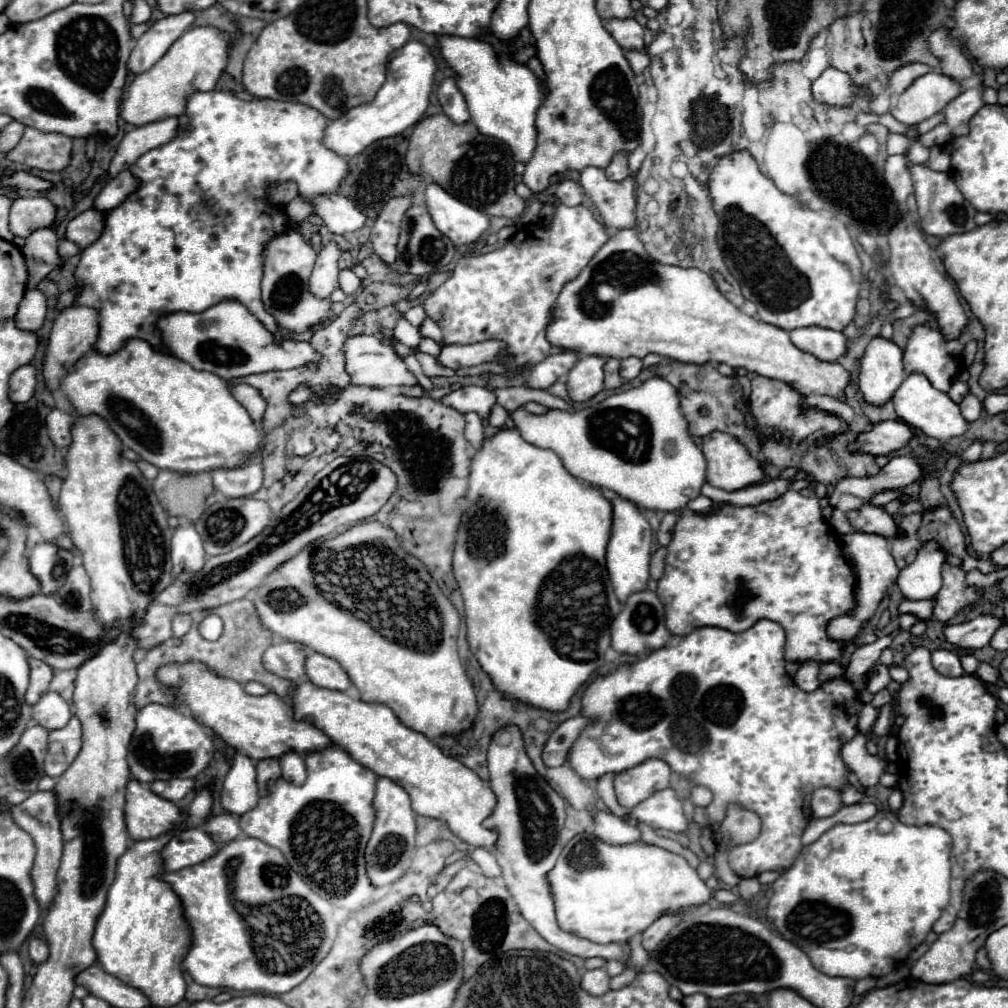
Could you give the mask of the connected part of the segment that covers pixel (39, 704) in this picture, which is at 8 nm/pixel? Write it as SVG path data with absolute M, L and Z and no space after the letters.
M46 691L32 707L32 717L36 719L38 725L42 725L44 729L52 731L52 729L60 729L62 725L66 725L66 721L70 721L72 711L70 705L54 691Z

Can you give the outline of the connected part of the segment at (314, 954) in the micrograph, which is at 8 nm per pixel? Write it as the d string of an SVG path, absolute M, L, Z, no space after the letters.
M252 837L234 839L222 845L216 855L208 857L206 861L174 873L164 871L158 877L166 881L182 901L184 917L192 935L192 943L182 965L200 985L234 991L262 991L274 995L288 993L312 973L312 969L328 955L334 943L330 903L324 897L318 897L288 865L286 857L264 841Z

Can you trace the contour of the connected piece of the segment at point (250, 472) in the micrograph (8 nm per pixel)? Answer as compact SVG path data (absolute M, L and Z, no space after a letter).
M262 455L252 457L244 469L232 469L232 471L218 469L212 471L210 475L214 489L228 499L252 495L262 485Z

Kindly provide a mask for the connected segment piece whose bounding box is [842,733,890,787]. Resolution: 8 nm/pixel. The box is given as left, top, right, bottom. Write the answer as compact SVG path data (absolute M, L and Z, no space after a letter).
M858 733L844 749L842 749L842 759L844 763L858 775L860 783L864 787L872 787L878 783L878 777L886 771L888 767L888 759L870 755L866 751L866 743L864 743L864 735Z

